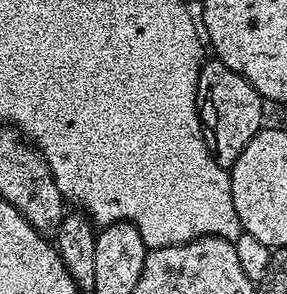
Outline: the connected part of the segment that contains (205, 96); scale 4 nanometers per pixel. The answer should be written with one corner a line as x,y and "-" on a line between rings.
210,59
198,72
198,118
202,120
202,134
206,140
208,151
214,156
214,162
224,170
230,170
240,159
240,151
248,147
248,143
263,128
262,105
264,99
251,87
248,79
236,75
217,59

